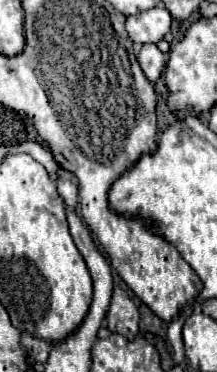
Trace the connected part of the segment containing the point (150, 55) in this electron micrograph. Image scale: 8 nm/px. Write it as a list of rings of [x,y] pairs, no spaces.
[[[144,44],[138,50],[138,62],[140,62],[140,68],[144,70],[144,76],[148,78],[148,82],[156,84],[156,80],[164,72],[166,56],[156,48],[156,44]]]

